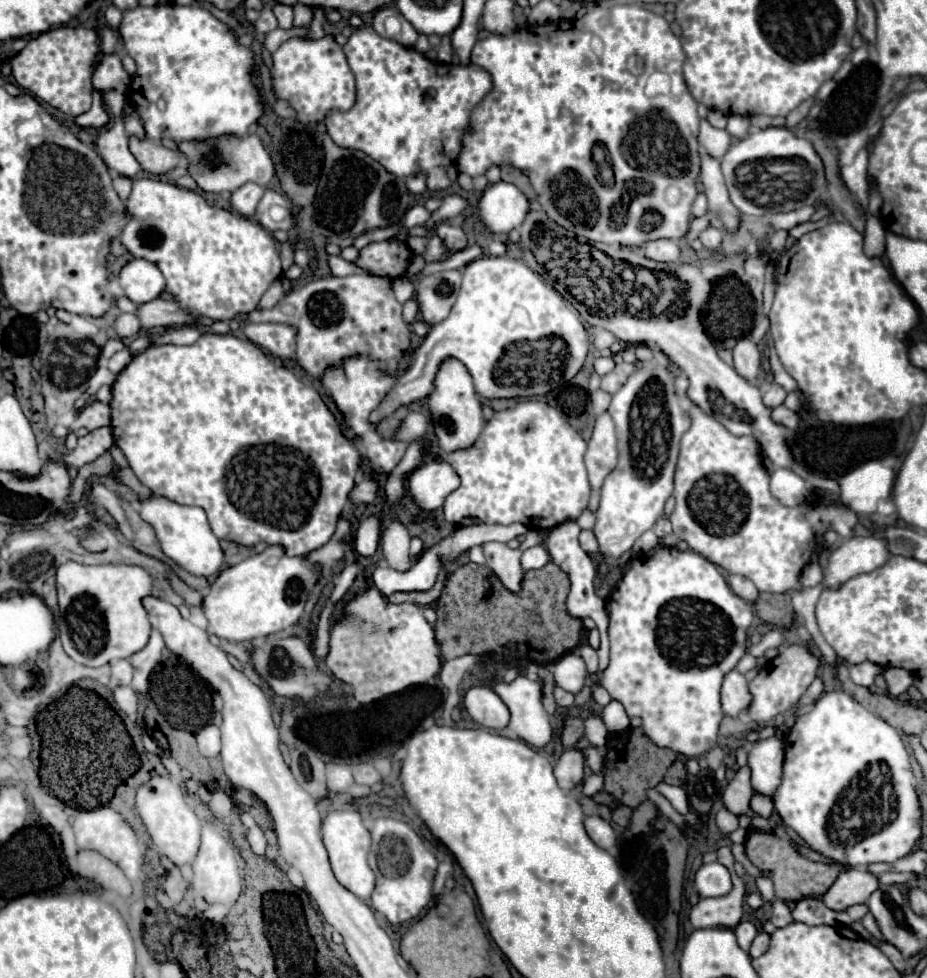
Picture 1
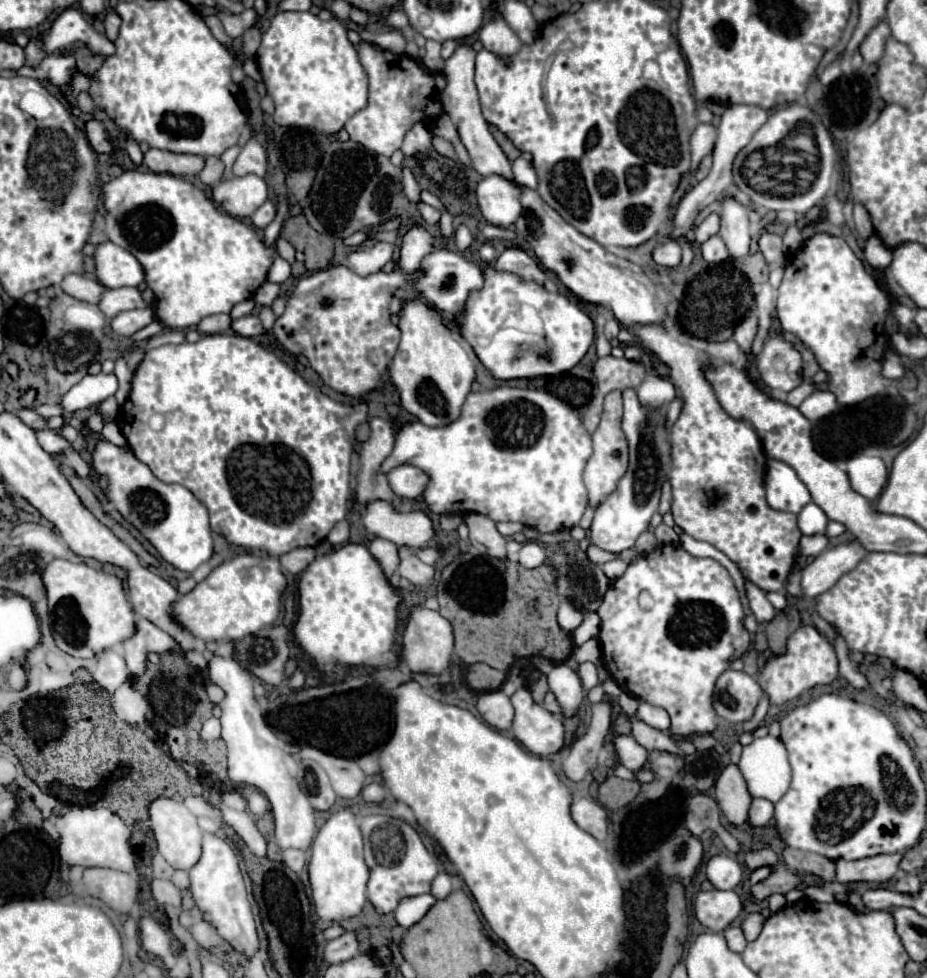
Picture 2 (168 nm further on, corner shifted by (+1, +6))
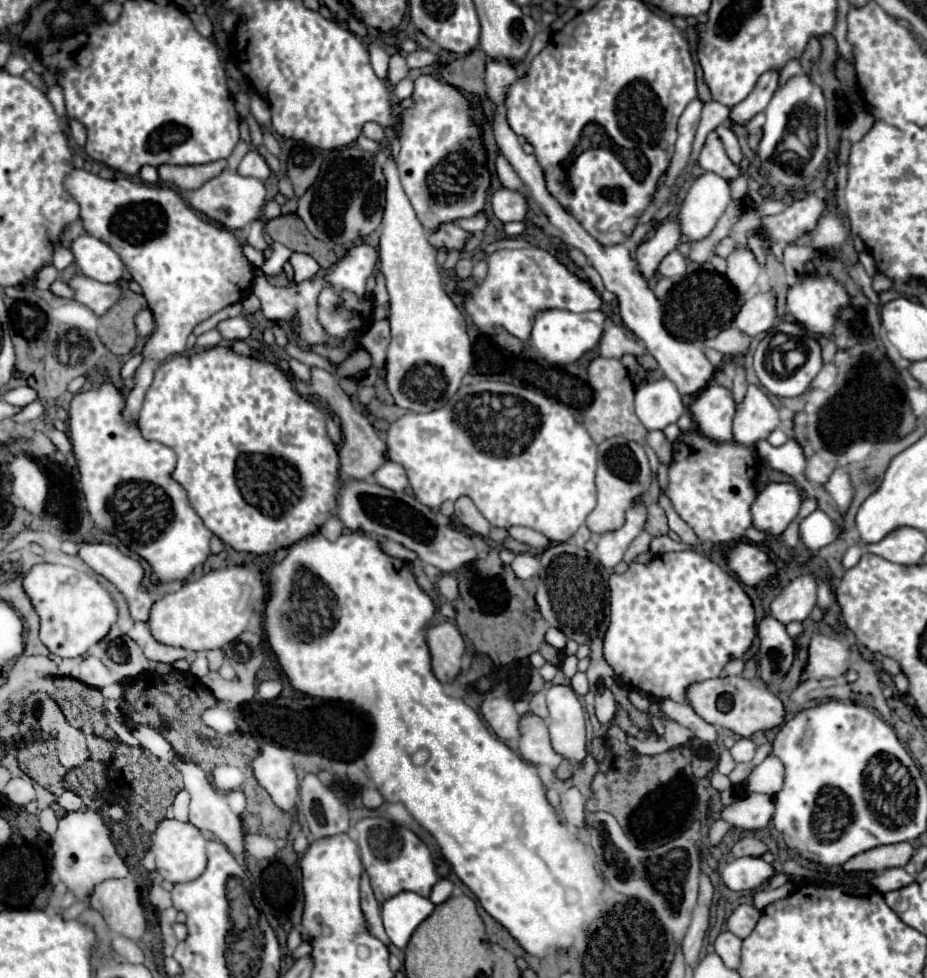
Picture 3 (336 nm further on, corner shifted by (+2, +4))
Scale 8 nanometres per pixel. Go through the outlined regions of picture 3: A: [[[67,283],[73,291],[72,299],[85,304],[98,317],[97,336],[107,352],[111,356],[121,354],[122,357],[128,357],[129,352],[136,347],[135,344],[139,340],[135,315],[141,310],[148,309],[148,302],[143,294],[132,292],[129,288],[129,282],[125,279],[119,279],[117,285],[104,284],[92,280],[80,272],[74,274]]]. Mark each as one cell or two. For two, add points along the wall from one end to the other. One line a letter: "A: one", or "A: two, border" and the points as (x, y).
A: two, border (117, 284), (120, 292), (119, 298), (107, 311), (98, 317)

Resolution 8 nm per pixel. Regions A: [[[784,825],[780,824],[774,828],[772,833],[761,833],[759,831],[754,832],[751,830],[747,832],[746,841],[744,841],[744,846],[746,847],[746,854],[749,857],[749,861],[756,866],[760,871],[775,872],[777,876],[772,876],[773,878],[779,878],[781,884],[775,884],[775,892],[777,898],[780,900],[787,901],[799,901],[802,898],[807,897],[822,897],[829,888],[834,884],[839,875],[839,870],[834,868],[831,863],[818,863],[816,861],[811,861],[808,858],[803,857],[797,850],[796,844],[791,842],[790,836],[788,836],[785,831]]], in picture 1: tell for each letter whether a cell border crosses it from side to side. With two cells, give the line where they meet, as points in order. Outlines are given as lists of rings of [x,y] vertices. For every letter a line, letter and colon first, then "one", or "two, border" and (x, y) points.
A: one

